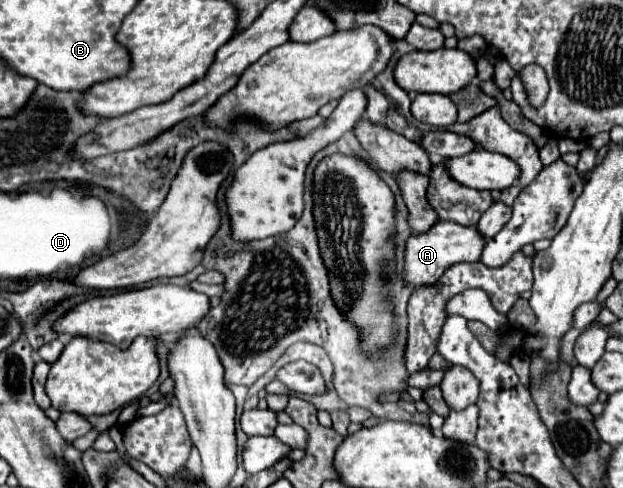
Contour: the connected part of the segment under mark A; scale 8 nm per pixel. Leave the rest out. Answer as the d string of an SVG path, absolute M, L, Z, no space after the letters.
M446 220L438 222L424 234L412 234L406 242L404 254L404 280L414 286L434 284L442 272L456 262L478 262L486 238L476 228L462 228L462 224L450 224Z

